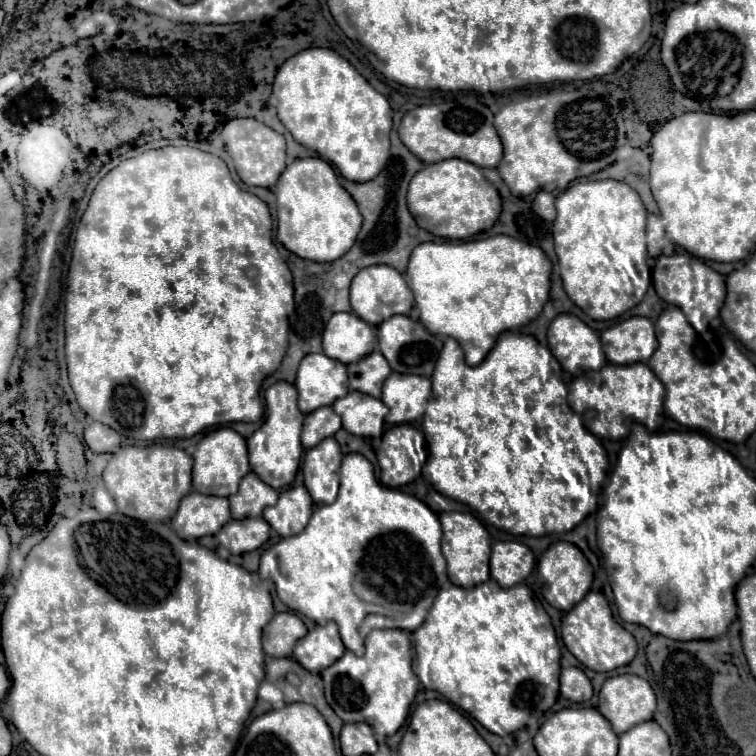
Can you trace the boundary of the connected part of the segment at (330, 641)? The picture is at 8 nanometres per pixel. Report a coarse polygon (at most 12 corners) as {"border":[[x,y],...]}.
{"border":[[335,622],[295,644],[293,658],[321,672],[345,652]]}

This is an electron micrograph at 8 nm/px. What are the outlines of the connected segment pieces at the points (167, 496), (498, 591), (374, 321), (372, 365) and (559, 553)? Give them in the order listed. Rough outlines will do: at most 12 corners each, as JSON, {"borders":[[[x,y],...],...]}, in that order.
{"borders":[[[163,444],[111,454],[121,514],[165,522],[191,492],[193,458]],[[525,584],[449,586],[415,674],[489,732],[559,694],[559,644]],[[393,266],[363,268],[351,282],[351,306],[379,326],[407,314],[413,294]],[[381,352],[347,366],[349,388],[373,398],[391,374]],[[555,542],[537,564],[537,582],[557,610],[591,588],[593,568],[571,542]]]}

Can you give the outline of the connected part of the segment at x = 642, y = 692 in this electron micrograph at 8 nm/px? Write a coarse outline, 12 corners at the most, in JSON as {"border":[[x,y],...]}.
{"border":[[641,676],[605,680],[597,710],[621,734],[653,718]]}

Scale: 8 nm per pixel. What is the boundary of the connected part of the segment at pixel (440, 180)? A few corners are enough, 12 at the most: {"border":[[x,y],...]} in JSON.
{"border":[[427,164],[409,182],[421,228],[449,240],[485,232],[501,196],[479,166]]}

